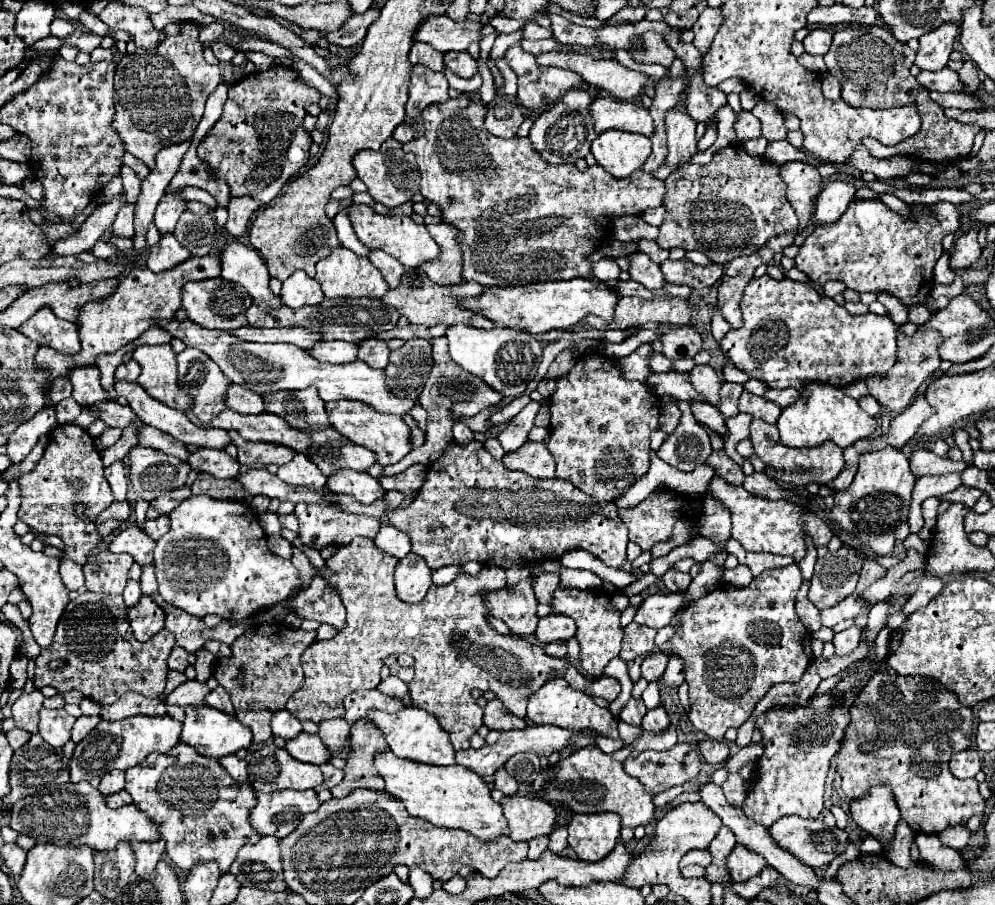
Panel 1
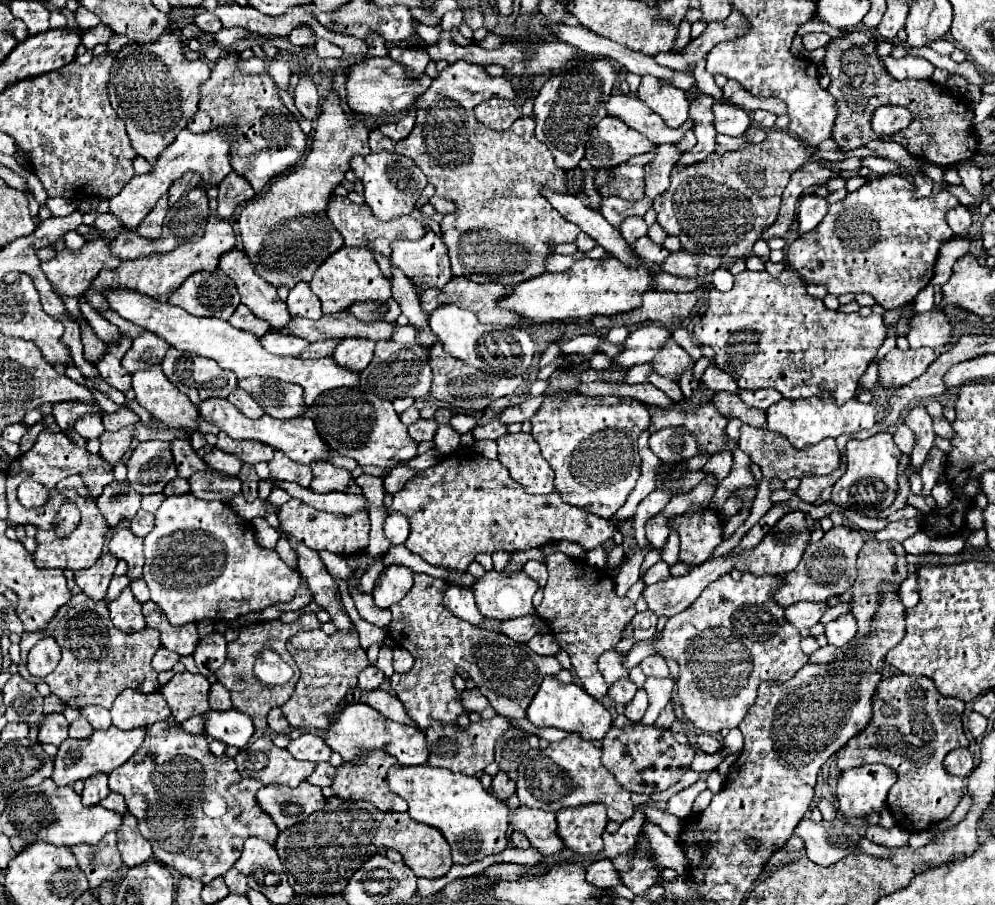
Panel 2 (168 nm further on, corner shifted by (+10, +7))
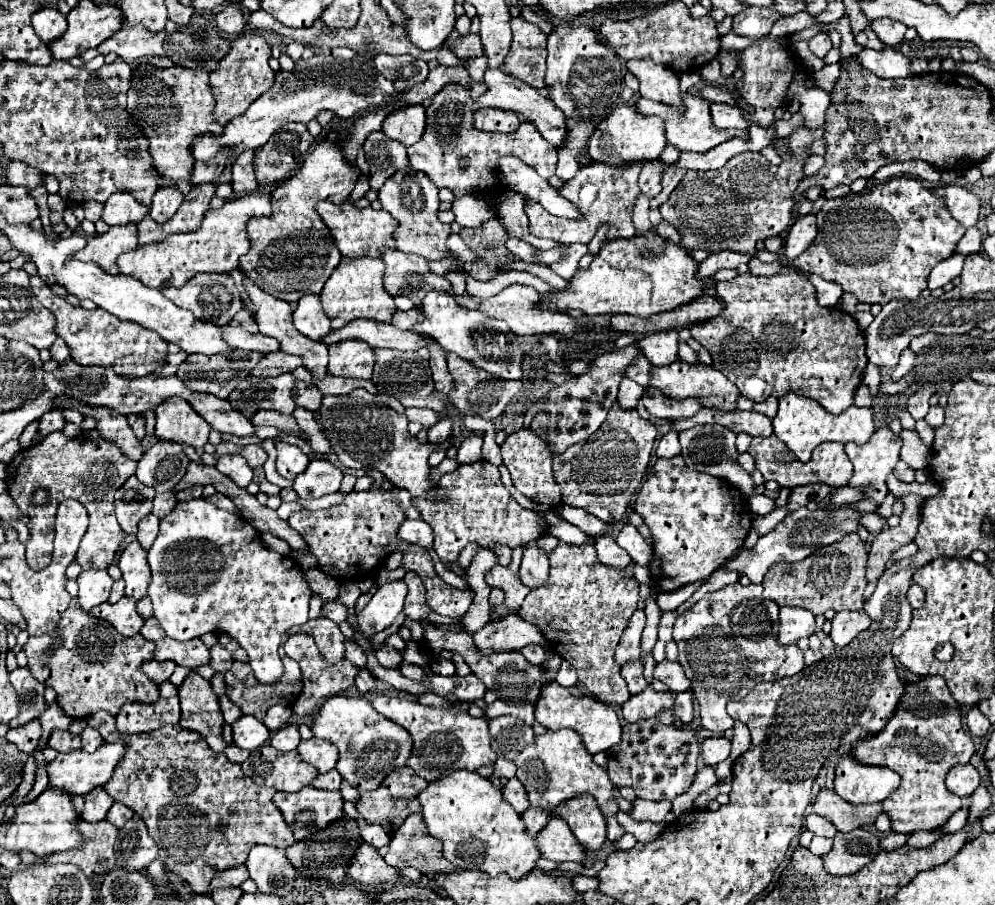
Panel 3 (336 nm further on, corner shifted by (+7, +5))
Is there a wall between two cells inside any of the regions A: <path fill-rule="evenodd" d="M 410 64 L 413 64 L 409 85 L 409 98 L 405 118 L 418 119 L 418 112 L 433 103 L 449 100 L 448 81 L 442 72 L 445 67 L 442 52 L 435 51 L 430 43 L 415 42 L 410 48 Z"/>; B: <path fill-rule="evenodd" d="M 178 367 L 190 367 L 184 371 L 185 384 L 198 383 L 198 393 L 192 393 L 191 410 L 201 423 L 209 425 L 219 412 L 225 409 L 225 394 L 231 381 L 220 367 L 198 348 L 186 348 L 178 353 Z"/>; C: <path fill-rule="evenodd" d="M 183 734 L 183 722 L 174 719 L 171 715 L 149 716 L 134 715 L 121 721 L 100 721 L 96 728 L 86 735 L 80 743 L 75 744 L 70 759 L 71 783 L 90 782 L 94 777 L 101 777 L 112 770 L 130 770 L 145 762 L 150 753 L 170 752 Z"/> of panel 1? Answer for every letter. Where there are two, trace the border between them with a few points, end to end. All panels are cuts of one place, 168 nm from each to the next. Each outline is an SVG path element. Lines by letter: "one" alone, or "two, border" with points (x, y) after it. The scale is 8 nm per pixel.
A: two, border (413, 66), (420, 63), (432, 70), (441, 71)
B: one
C: one

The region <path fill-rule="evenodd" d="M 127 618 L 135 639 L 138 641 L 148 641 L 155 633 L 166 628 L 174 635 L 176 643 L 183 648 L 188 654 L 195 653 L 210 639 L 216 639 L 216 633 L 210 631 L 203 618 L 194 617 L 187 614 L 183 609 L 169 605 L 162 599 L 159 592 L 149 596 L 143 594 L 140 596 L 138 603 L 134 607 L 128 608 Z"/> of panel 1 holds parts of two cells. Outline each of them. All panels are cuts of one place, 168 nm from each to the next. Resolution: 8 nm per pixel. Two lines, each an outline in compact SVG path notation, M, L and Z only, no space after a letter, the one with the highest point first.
M159 592L151 595L158 606L166 613L165 628L172 632L176 643L188 654L195 653L210 639L216 639L216 633L210 631L203 618L187 614L183 609L169 605Z
M143 594L134 607L128 608L127 618L135 639L144 642L165 628L166 613L151 596Z

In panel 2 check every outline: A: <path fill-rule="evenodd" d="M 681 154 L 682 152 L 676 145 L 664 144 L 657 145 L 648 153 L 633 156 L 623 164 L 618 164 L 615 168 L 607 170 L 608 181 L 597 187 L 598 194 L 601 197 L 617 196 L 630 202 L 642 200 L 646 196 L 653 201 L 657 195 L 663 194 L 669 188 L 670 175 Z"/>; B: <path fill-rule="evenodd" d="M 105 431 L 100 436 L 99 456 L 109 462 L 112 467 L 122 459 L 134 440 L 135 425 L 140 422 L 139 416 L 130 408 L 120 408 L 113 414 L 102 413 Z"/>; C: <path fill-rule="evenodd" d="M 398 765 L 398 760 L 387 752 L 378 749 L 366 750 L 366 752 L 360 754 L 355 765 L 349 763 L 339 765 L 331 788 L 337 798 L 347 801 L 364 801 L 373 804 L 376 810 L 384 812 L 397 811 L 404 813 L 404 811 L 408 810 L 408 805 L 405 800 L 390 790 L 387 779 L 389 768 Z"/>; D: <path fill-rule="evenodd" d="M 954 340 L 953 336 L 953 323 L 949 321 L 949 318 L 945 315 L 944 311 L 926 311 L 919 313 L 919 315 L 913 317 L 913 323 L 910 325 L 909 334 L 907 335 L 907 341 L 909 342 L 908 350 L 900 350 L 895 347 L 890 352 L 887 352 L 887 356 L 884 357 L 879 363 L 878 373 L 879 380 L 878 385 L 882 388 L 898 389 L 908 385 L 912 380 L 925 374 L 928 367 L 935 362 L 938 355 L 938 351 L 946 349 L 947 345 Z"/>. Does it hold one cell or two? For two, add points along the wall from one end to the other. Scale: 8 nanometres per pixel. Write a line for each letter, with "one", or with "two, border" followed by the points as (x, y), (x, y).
A: two, border (655, 149), (655, 155), (643, 167), (643, 193), (645, 195)
B: two, border (134, 425), (125, 425), (115, 431), (105, 431)
C: one
D: two, border (910, 348), (926, 346), (938, 350)

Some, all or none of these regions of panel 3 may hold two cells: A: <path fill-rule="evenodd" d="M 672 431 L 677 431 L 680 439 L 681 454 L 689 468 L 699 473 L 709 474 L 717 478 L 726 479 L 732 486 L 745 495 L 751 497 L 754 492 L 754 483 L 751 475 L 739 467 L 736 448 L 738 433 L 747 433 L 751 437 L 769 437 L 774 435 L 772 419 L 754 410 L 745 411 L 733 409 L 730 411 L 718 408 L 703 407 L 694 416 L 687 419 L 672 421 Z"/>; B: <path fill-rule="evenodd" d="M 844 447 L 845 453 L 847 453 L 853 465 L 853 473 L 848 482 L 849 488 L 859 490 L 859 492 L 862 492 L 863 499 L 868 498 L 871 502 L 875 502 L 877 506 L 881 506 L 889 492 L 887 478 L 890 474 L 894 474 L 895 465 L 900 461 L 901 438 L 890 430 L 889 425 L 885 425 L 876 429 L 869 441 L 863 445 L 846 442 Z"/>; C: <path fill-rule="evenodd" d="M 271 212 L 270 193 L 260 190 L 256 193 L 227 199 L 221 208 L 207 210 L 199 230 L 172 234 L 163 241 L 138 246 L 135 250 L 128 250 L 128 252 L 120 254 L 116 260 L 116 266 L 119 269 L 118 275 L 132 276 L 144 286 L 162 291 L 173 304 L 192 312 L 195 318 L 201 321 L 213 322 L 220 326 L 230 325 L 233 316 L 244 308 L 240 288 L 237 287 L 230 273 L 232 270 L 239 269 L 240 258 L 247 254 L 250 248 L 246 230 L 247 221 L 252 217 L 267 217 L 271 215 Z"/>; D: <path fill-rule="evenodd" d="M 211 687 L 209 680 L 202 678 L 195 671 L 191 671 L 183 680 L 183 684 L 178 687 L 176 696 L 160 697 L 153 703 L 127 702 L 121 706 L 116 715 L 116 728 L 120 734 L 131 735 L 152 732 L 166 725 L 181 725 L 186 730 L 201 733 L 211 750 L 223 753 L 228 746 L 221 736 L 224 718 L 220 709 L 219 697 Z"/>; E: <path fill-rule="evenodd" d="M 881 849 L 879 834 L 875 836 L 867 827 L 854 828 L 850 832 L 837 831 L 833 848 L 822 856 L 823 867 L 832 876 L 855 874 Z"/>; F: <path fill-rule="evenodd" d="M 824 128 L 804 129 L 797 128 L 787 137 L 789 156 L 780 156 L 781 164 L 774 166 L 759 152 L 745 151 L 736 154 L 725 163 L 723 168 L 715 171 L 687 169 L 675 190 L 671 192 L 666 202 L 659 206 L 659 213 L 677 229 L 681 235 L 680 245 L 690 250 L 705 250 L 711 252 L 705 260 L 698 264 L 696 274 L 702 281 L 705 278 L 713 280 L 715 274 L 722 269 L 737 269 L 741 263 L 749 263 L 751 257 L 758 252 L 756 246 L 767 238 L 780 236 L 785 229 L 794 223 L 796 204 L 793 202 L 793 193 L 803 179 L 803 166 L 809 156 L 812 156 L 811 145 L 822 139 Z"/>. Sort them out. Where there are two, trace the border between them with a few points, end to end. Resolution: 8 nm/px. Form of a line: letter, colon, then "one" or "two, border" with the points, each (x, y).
A: two, border (678, 433), (682, 429), (700, 423), (719, 423), (737, 433)
B: one
C: two, border (229, 273), (215, 271), (197, 272), (184, 285), (178, 288), (168, 287), (162, 291)
D: two, border (177, 695), (180, 710), (179, 724)
E: one
F: two, border (711, 253), (720, 250), (730, 250), (732, 252), (745, 253), (750, 257)

